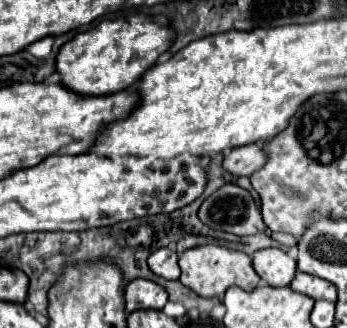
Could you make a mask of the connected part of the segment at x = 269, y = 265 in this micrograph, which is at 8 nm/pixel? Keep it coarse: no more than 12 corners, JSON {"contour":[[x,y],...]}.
{"contour":[[280,248],[252,254],[268,286],[290,286],[296,260]]}

